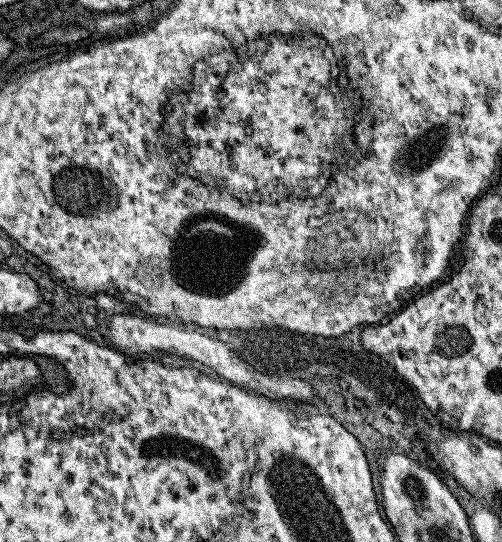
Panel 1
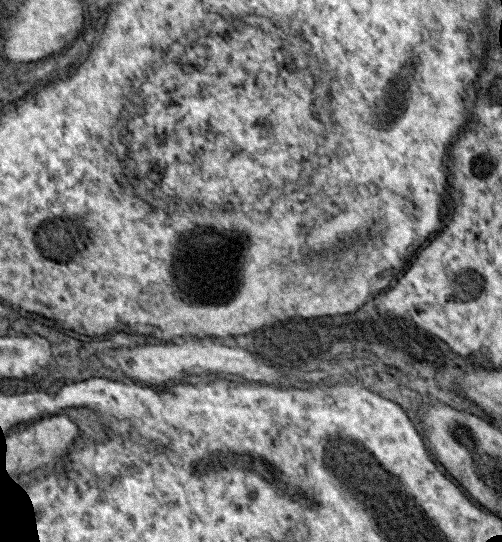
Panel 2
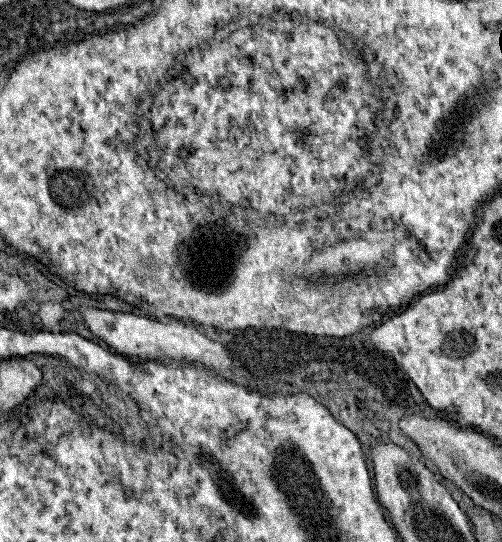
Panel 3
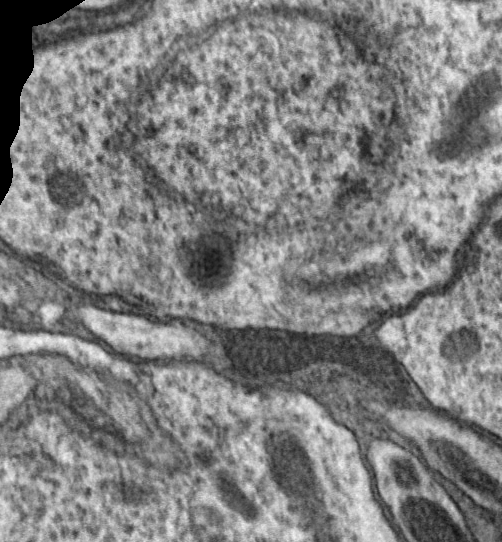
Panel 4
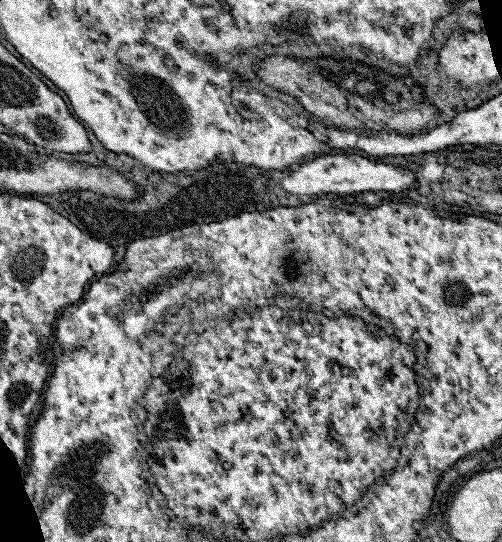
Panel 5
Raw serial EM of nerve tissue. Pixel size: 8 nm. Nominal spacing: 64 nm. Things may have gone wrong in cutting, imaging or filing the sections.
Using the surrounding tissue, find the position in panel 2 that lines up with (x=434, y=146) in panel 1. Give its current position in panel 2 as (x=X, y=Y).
(x=394, y=102)

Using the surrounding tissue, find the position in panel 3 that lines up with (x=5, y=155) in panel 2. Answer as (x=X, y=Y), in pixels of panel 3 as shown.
(x=44, y=94)

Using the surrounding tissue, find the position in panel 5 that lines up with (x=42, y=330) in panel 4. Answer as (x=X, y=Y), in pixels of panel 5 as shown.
(x=432, y=151)

